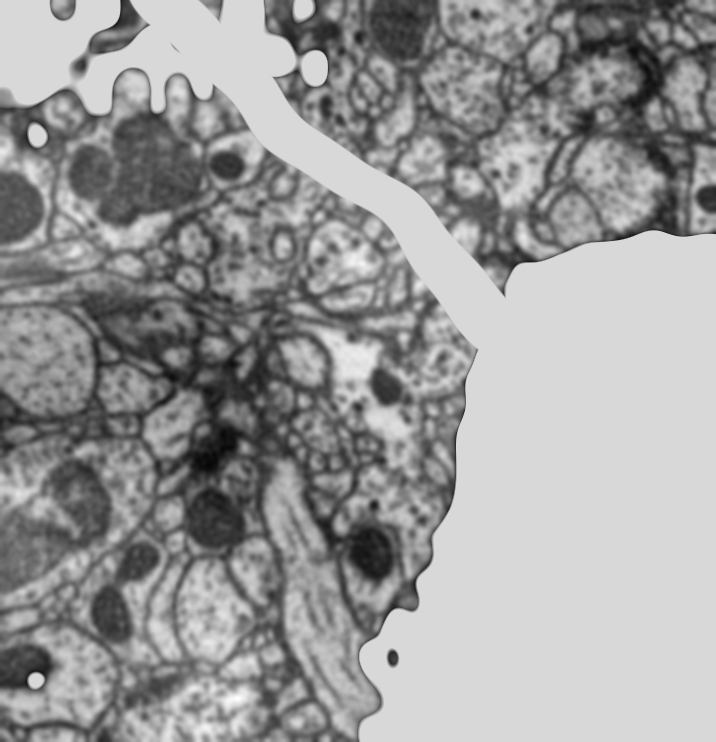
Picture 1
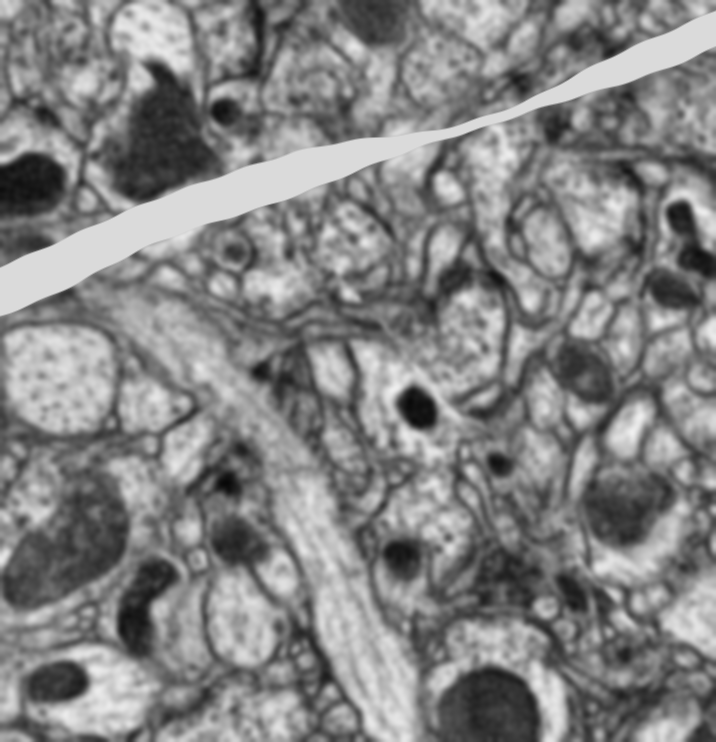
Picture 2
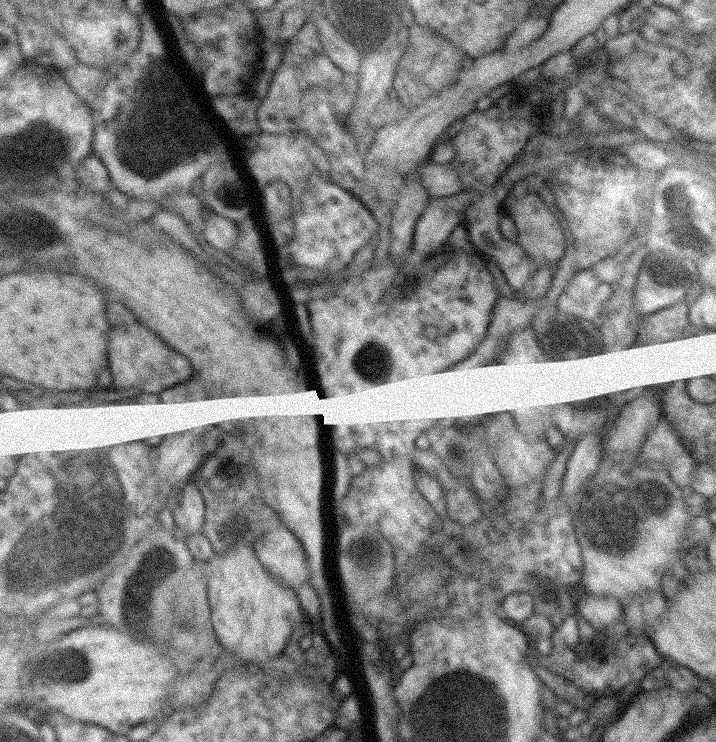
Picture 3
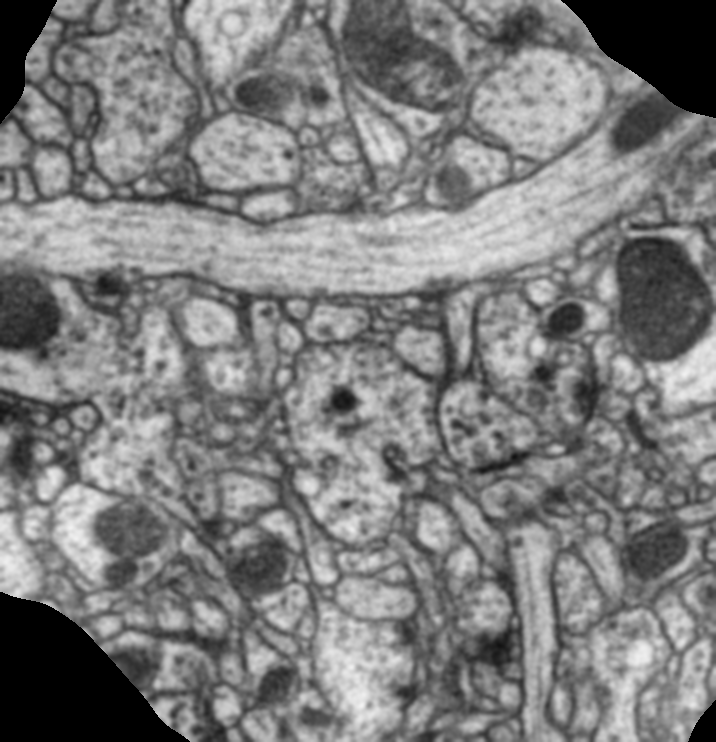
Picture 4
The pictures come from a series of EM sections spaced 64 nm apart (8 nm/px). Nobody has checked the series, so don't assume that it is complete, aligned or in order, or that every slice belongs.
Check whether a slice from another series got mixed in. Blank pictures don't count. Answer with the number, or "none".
none

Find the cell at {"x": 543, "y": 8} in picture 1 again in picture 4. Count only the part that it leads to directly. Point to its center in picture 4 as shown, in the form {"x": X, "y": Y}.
{"x": 622, "y": 651}

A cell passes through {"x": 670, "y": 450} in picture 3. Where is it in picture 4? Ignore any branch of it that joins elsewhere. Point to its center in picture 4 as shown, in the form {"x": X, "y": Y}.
{"x": 172, "y": 615}

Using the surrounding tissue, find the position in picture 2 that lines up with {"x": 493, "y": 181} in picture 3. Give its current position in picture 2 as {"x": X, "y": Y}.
{"x": 501, "y": 189}

